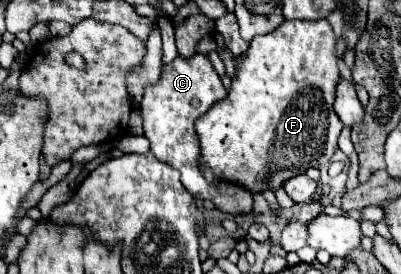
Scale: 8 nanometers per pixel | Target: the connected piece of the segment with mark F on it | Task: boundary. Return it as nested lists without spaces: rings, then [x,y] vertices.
[[[286,20],[274,32],[256,36],[236,68],[228,96],[218,100],[194,124],[200,140],[198,160],[208,182],[214,184],[224,180],[252,194],[262,194],[264,190],[282,188],[286,180],[304,174],[310,166],[320,168],[328,164],[338,150],[338,136],[342,130],[342,122],[332,108],[338,78],[336,36],[328,20]]]

